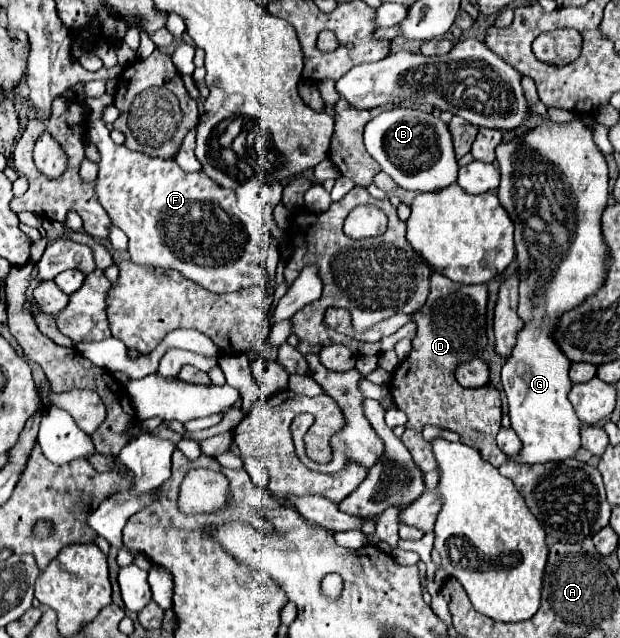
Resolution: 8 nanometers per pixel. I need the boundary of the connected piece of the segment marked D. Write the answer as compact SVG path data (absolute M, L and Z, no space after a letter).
M431 273L431 293L419 317L413 315L393 315L385 321L375 323L363 333L357 333L351 325L351 313L347 309L331 309L327 311L327 325L345 335L379 335L379 337L355 337L359 341L379 341L399 327L403 327L409 319L417 323L417 335L413 337L413 349L409 357L399 363L391 379L391 397L397 409L405 411L407 425L403 433L403 443L411 451L415 463L421 471L435 471L437 461L433 449L427 449L427 441L421 437L425 425L437 425L441 429L449 429L459 433L459 441L477 449L481 459L491 463L493 467L501 467L507 461L507 455L497 447L495 437L501 427L501 397L498 389L488 384L479 389L465 389L455 381L455 367L461 361L473 359L487 345L485 337L485 305L487 305L487 287L485 285L459 285L451 283L451 279Z

